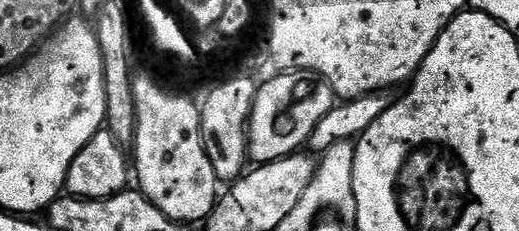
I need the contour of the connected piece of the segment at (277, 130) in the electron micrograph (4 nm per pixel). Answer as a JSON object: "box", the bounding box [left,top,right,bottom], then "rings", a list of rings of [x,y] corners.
{"box":[248,70,335,164],"rings":[[[307,70],[274,73],[274,78],[257,87],[253,111],[249,117],[248,157],[254,163],[264,164],[298,153],[308,143],[315,124],[327,116],[335,105],[335,95],[328,82]]]}

